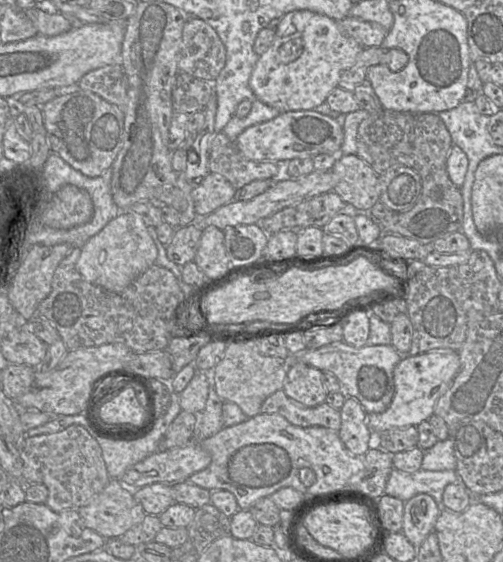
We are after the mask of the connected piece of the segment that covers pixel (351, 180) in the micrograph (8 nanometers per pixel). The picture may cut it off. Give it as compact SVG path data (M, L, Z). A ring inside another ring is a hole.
M337 155L331 170L337 176L332 191L348 206L370 210L379 201L379 175L358 155Z

